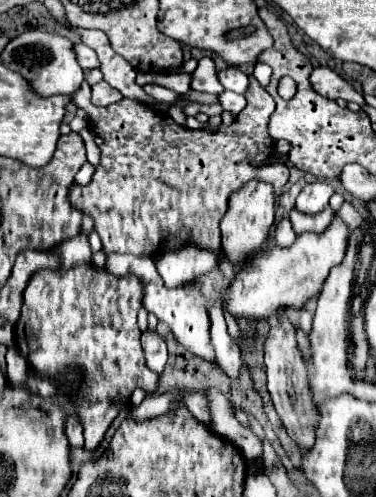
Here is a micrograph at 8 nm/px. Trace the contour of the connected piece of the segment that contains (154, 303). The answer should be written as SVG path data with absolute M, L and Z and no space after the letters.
M110 253L106 255L106 271L110 271L112 275L136 275L138 279L142 279L142 287L146 291L146 295L142 297L144 309L152 315L156 315L160 321L164 321L174 337L186 347L190 349L194 355L212 355L212 345L210 345L210 335L208 335L208 313L204 309L204 299L202 295L192 289L190 285L184 287L176 287L176 289L168 289L162 281L162 277L156 271L156 265L150 257L136 257L136 255L120 255L120 253Z

